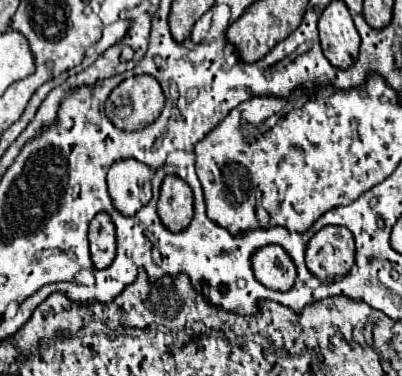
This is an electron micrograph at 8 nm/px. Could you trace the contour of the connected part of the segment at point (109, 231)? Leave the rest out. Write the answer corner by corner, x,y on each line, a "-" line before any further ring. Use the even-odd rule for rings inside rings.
98,212
94,220
90,222
90,252
92,252
92,262
98,270
108,268
116,256
116,232
110,214

